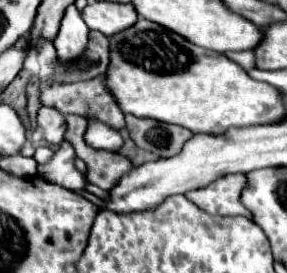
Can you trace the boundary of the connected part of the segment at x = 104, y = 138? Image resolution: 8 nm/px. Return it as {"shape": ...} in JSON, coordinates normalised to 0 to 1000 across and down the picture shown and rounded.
{"shape":[[[307,425],[307,469],[293,484],[293,513],[328,549],[383,549],[383,557],[411,557],[432,527],[432,505],[404,469],[314,425]]]}

